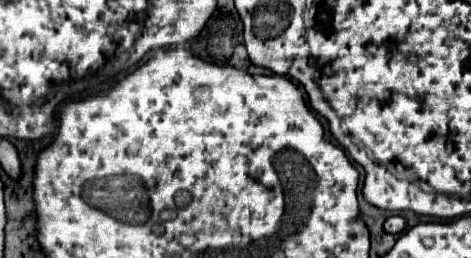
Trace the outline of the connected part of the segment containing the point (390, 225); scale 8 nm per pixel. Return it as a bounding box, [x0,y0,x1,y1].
[384,216,406,234]

